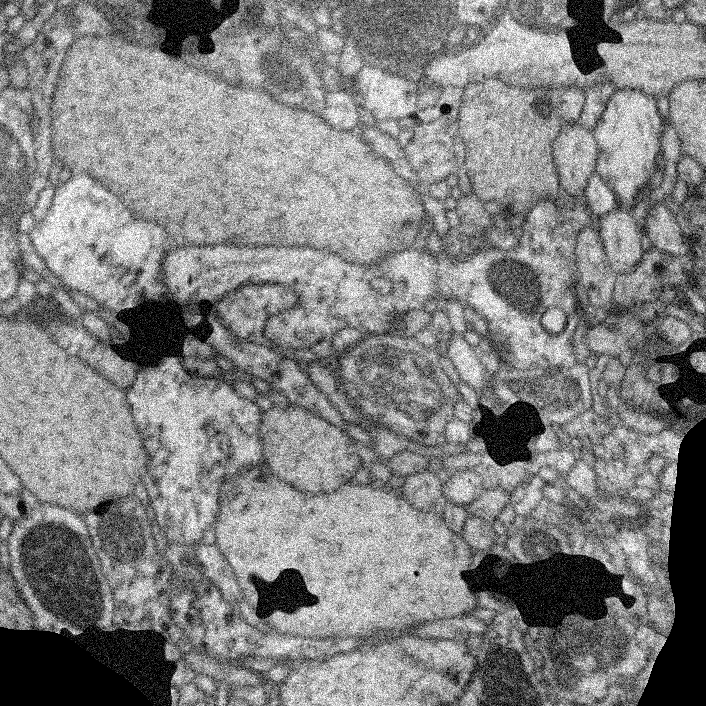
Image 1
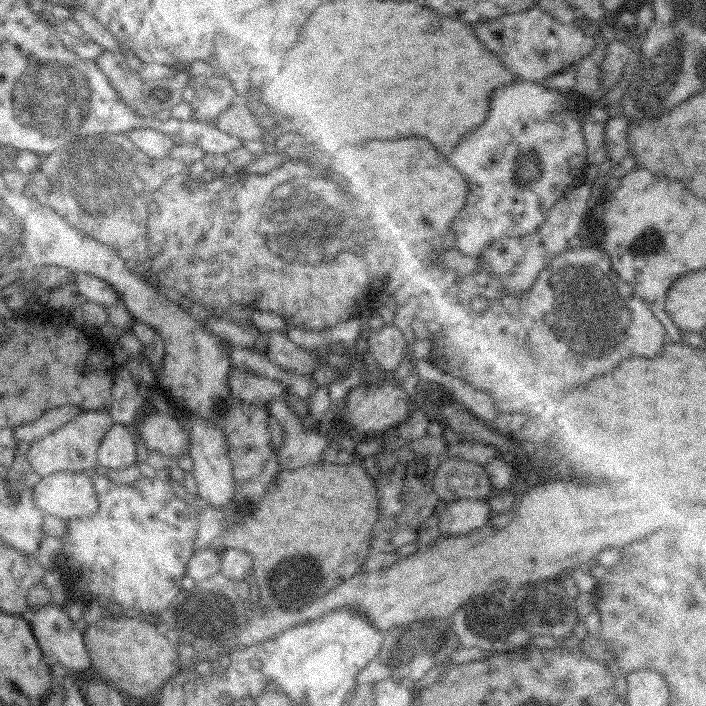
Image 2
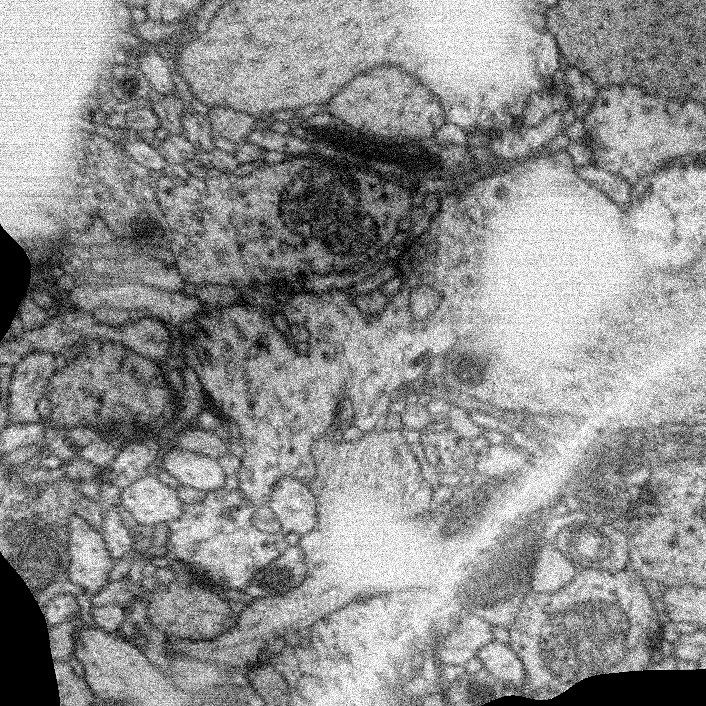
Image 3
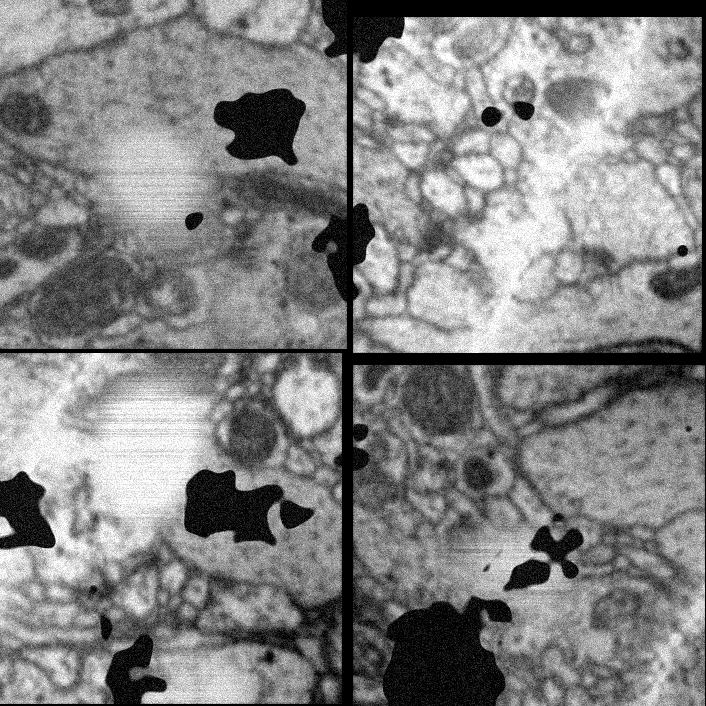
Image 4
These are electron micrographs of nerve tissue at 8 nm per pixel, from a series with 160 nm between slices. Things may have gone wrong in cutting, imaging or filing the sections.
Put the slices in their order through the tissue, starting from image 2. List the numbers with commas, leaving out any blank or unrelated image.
2, 3, 4, 1

